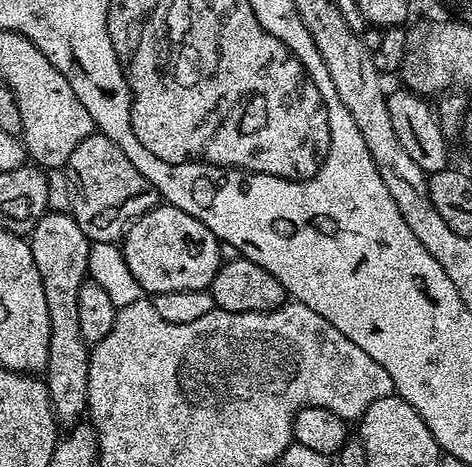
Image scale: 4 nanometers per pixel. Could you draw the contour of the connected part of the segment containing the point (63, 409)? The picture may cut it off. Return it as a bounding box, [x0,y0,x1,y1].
[28,211,91,426]

